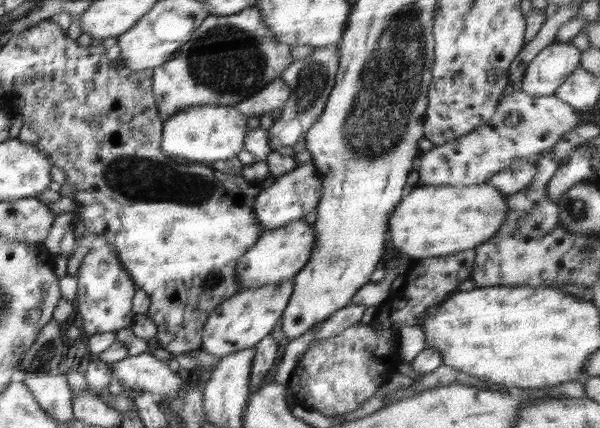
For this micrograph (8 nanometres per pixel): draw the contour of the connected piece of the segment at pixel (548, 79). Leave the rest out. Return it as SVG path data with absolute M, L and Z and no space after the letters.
M555 41L542 49L528 65L520 83L520 89L532 95L554 94L563 81L580 65L581 52L569 42Z

